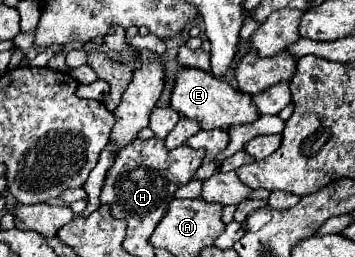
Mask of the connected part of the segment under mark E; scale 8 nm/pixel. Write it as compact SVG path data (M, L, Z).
M181 68L177 72L169 106L177 110L179 114L199 122L201 130L215 130L215 128L227 130L229 126L235 126L235 124L249 124L259 116L249 94L239 92L231 88L225 80L215 78L213 74L195 70L195 68Z

